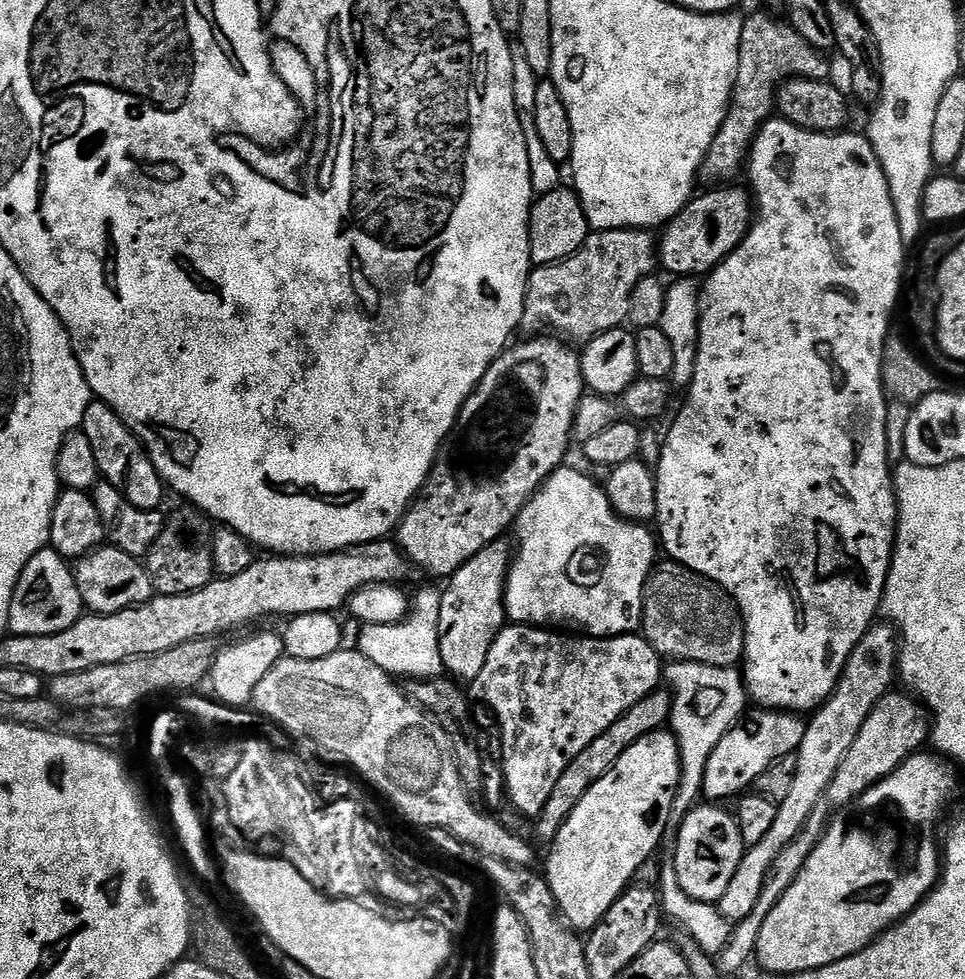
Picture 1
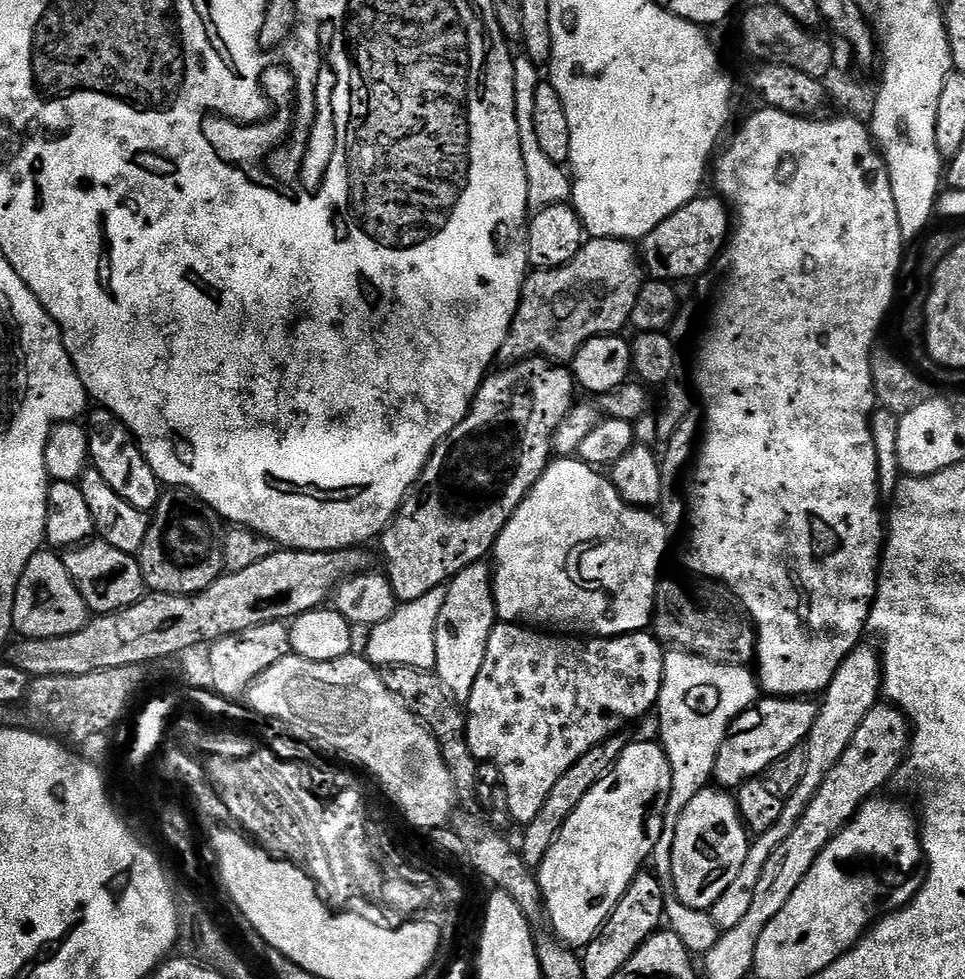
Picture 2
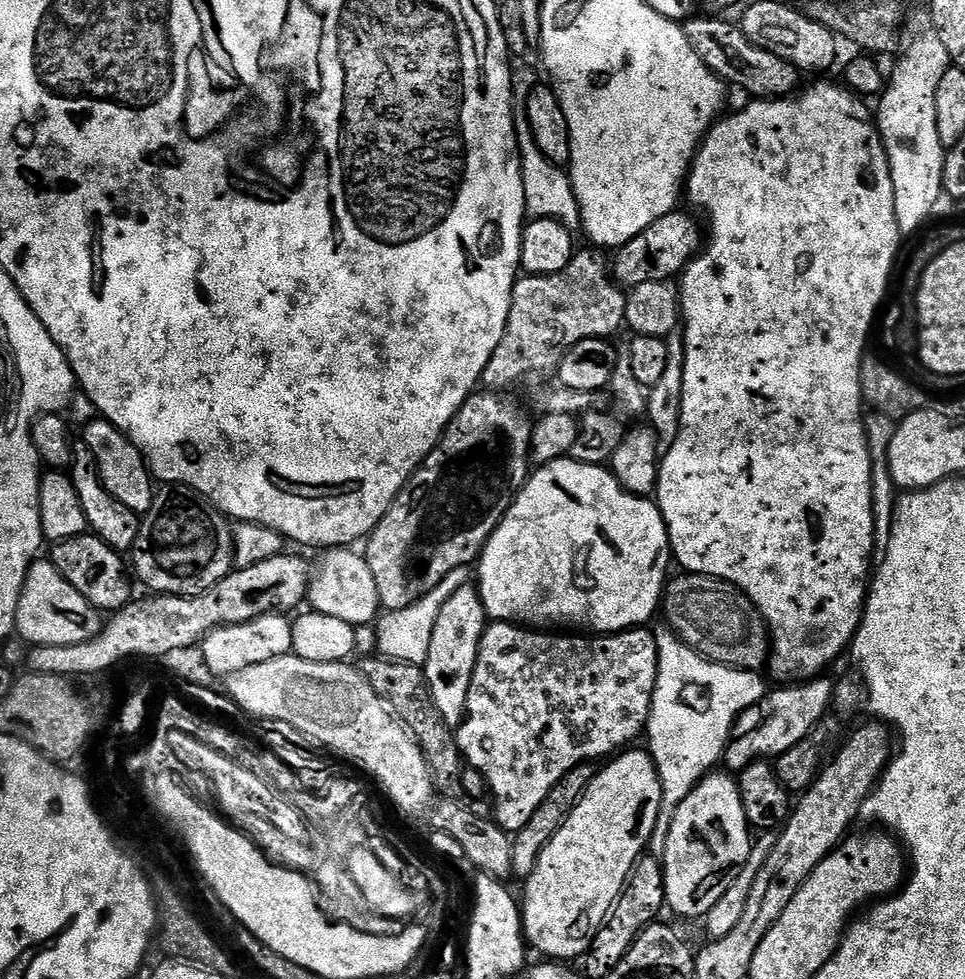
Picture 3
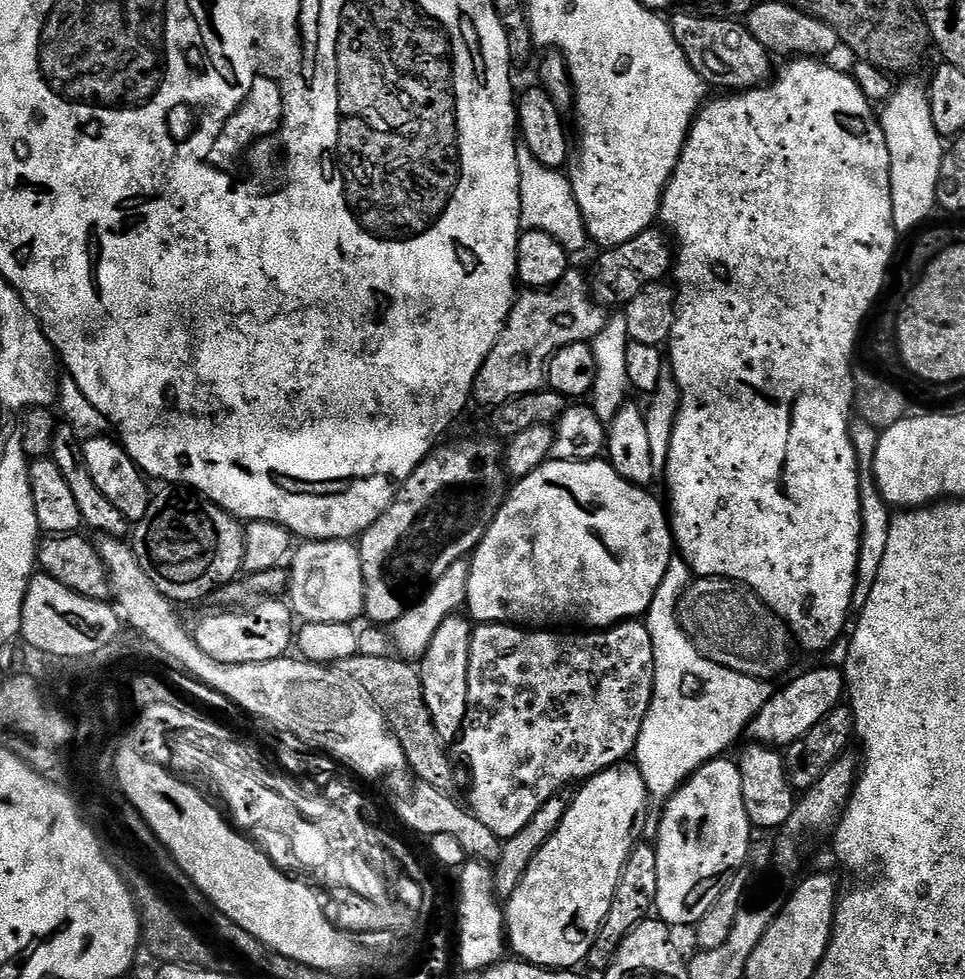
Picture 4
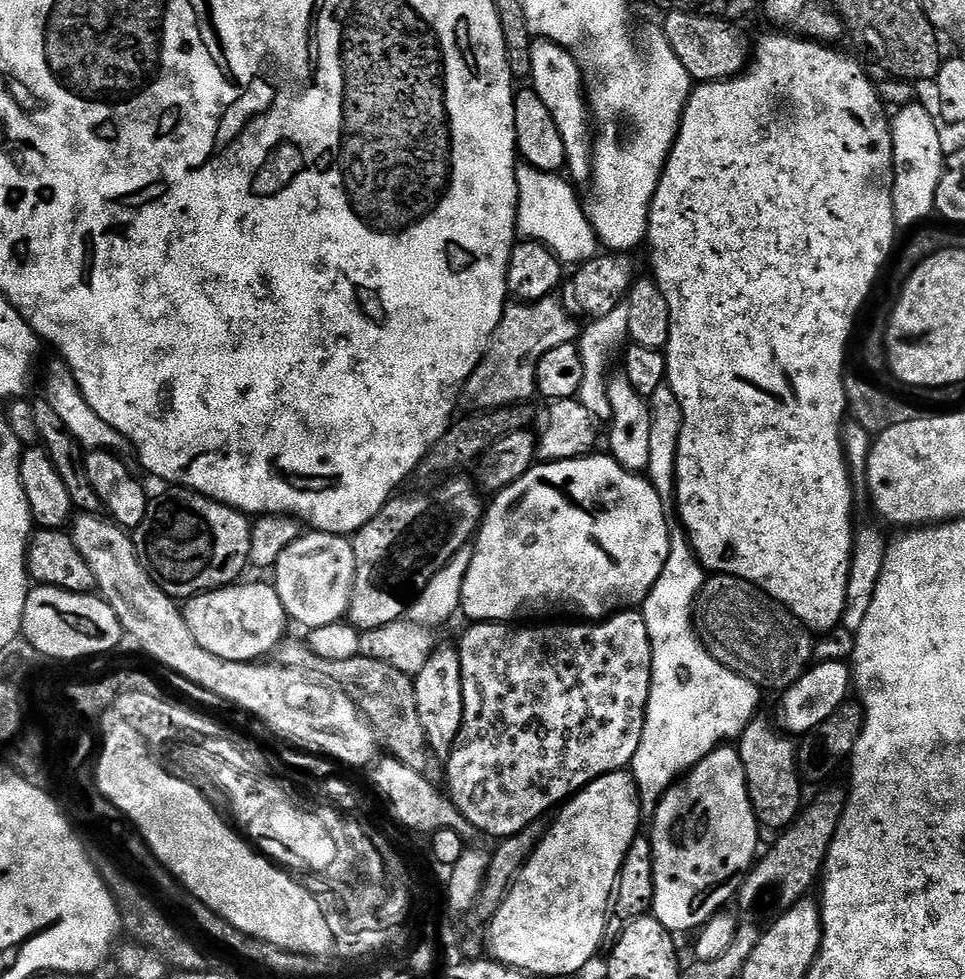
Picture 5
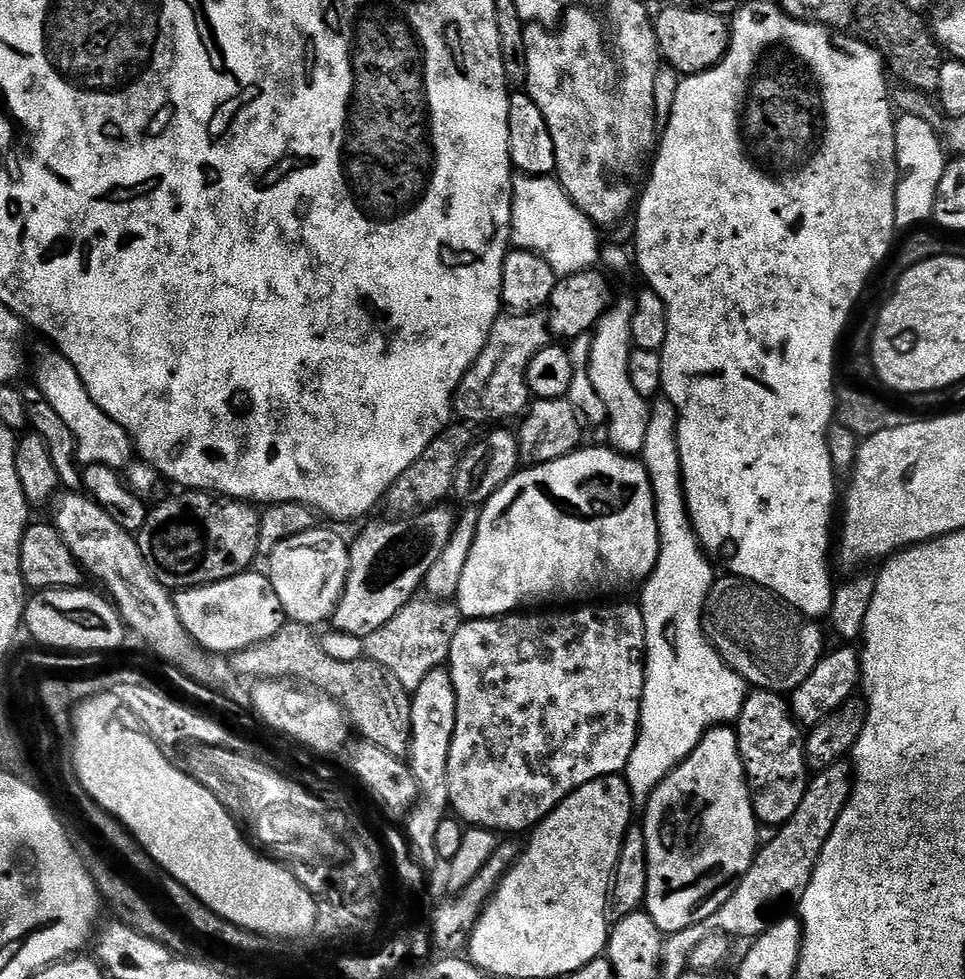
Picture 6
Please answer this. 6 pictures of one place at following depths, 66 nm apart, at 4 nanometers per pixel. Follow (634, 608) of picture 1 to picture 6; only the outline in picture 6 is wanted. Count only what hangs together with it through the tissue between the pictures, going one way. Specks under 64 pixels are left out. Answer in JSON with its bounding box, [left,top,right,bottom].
[454,446,660,620]

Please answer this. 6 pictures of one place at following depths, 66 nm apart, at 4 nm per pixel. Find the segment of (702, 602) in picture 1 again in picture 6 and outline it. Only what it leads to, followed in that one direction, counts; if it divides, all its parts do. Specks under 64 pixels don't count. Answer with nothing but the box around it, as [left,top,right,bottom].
[704,575,824,694]

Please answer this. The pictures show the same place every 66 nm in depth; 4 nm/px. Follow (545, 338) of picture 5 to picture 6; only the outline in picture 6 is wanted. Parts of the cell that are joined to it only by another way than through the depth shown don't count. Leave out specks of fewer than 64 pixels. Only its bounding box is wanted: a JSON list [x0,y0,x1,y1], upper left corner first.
[454,314,549,426]

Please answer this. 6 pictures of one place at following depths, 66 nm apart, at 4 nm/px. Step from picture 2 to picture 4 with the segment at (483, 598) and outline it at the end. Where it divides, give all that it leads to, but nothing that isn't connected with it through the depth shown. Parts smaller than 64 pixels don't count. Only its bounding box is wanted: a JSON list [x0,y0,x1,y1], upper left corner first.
[418,614,473,742]

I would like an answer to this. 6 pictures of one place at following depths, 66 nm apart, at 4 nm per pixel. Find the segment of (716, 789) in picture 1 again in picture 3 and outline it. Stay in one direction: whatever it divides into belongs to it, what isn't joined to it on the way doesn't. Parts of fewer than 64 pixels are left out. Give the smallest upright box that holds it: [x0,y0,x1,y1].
[722,678,833,774]

